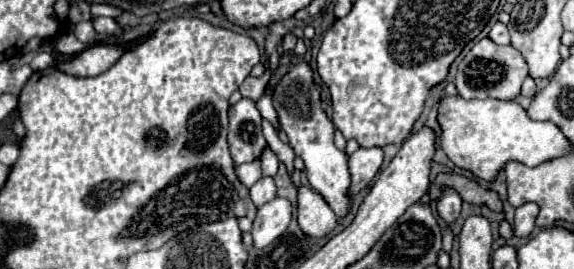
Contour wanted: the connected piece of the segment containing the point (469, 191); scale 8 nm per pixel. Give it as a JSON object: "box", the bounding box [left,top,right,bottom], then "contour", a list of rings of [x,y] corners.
{"box":[429,173,503,213],"contour":[[[443,173],[439,175],[431,187],[429,187],[429,195],[431,199],[439,199],[443,195],[443,187],[449,187],[449,189],[455,189],[463,201],[467,203],[475,203],[475,205],[485,205],[489,207],[491,211],[499,213],[503,211],[503,205],[497,197],[497,193],[493,191],[485,191],[483,187],[477,185],[477,181],[469,179],[469,177],[463,177],[463,175],[453,175],[453,173]]]}

